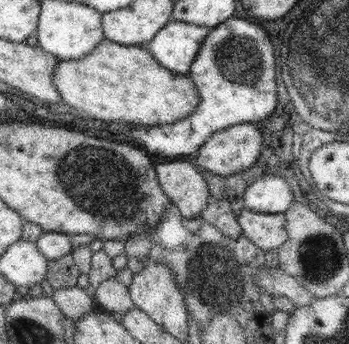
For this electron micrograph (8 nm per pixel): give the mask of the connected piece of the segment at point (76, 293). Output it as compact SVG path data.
M77 284L68 288L54 289L51 300L58 306L62 315L72 319L74 323L99 309L94 298Z

